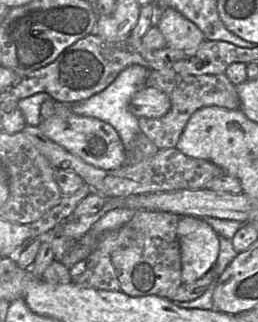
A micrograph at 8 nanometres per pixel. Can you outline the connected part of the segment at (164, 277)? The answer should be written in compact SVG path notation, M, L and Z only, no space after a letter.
M140 210L126 223L135 230L133 244L116 249L110 254L122 292L130 296L156 295L172 299L182 284L177 236L179 220L180 216L170 212Z

